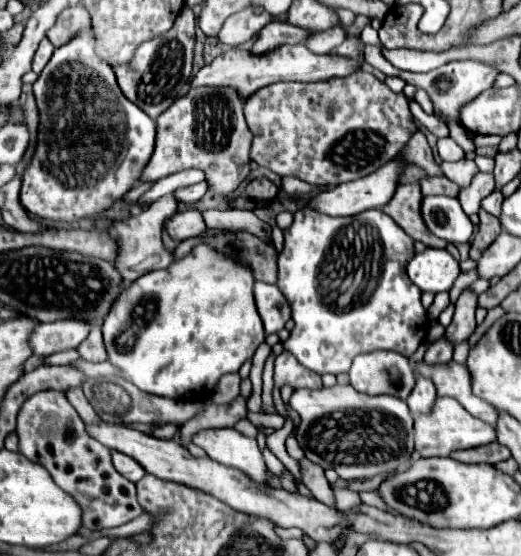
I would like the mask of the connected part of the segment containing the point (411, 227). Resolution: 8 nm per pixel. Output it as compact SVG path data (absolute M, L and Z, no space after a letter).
M406 183L398 185L394 191L394 197L382 207L386 215L390 215L414 241L422 241L426 247L438 247L446 249L448 241L438 239L436 235L430 235L426 229L422 217L420 217L420 203L422 203L422 193L416 183Z

